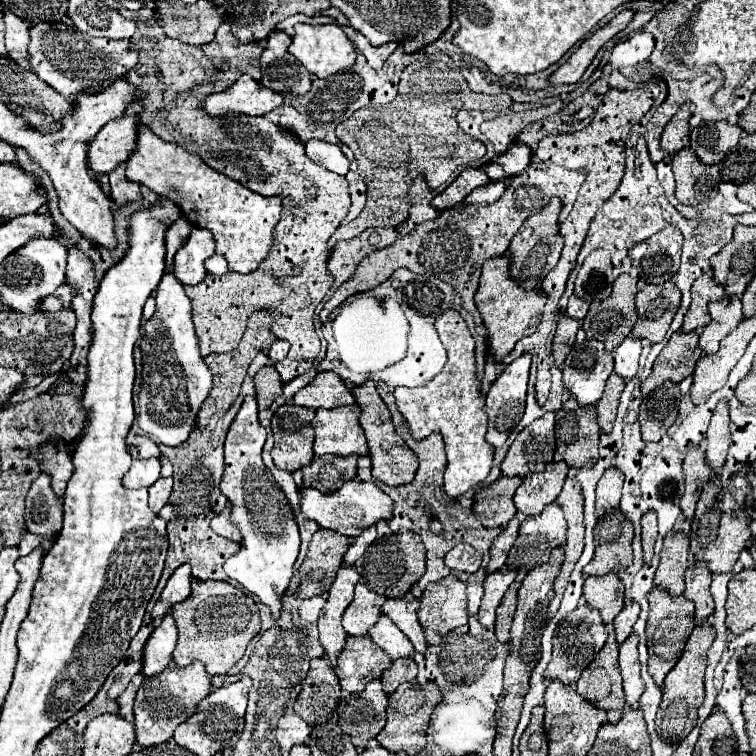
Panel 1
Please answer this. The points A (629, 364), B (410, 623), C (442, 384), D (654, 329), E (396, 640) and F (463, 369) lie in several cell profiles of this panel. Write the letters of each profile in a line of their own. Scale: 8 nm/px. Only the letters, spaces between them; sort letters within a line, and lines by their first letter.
A
B
C F
D
E

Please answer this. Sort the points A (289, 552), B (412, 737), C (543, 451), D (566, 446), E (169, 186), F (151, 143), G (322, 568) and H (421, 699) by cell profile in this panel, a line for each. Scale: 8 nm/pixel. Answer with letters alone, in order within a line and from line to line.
A
B H
C
D
E F
G

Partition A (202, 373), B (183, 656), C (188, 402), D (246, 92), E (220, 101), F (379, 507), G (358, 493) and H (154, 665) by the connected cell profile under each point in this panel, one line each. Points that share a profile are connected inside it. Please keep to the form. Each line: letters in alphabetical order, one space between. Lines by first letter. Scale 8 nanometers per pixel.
A C
B
D E
F G
H

